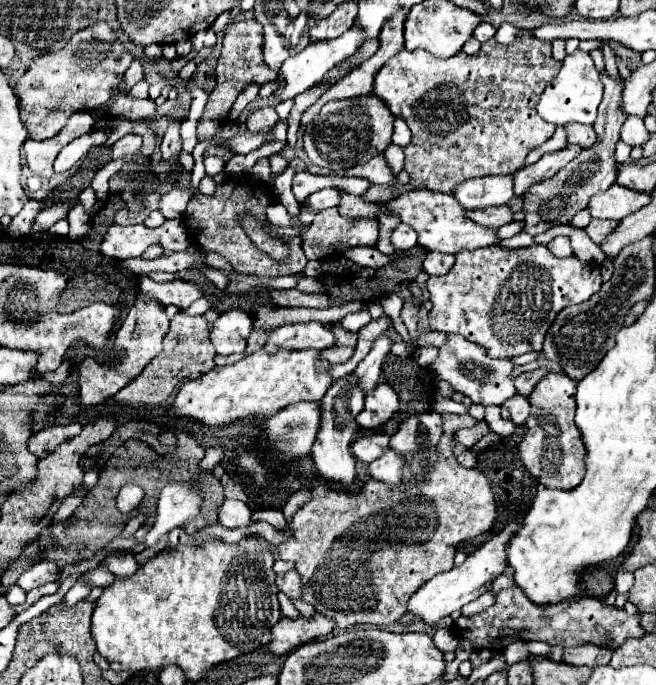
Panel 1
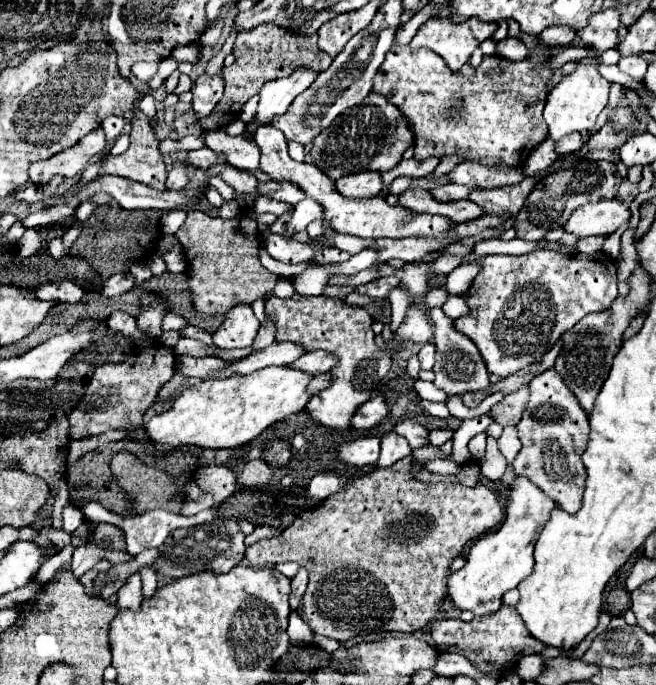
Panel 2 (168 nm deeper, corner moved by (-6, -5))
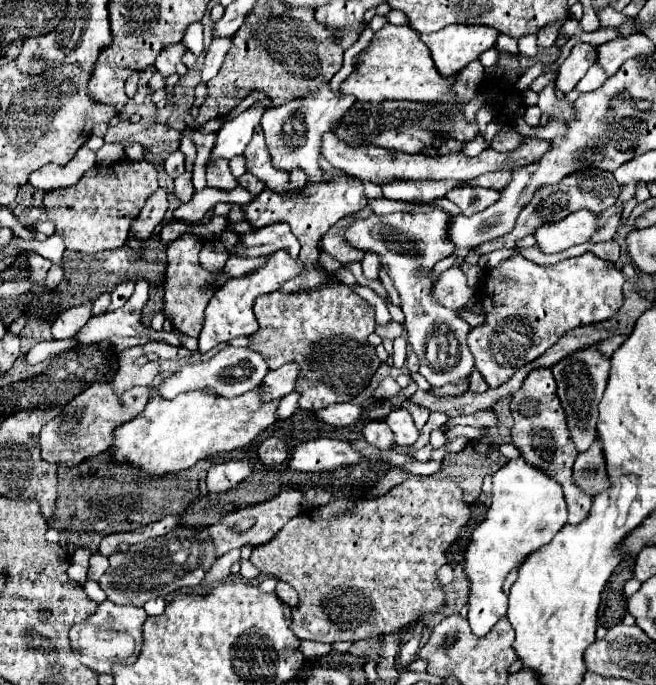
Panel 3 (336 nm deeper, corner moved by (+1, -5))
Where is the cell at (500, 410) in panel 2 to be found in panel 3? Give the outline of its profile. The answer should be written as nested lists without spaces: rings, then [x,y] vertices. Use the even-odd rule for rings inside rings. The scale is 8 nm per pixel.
[[[489,408],[489,410],[479,410],[479,412],[473,412],[473,414],[465,414],[465,416],[457,416],[457,418],[447,420],[447,426],[455,426],[455,424],[489,428],[489,426],[497,424],[497,412]]]

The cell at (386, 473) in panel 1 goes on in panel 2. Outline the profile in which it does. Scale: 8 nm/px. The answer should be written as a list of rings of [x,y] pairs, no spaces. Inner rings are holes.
[[[388,432],[382,436],[380,440],[380,460],[378,460],[378,468],[390,468],[396,460],[402,460],[404,456],[408,456],[412,450],[408,446],[408,442],[404,438],[400,438],[396,432]]]

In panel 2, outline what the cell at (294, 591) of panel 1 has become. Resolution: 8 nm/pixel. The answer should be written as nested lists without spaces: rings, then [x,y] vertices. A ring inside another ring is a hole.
[[[300,568],[298,574],[292,578],[292,598],[290,598],[292,610],[296,610],[300,606],[302,596],[306,592],[306,584],[308,584],[308,572],[304,568]]]

